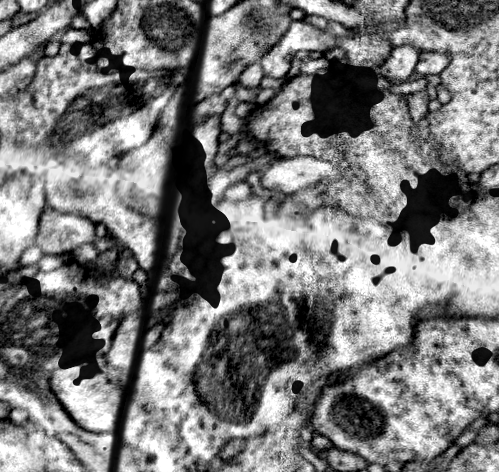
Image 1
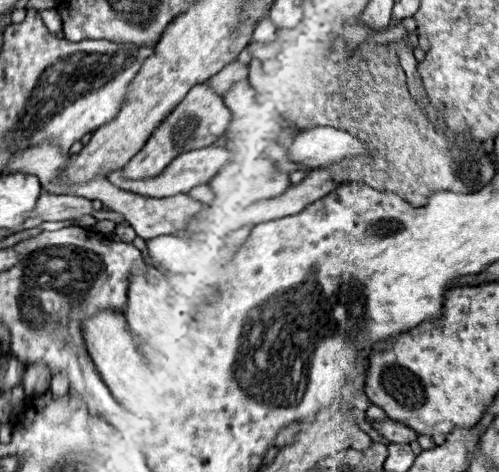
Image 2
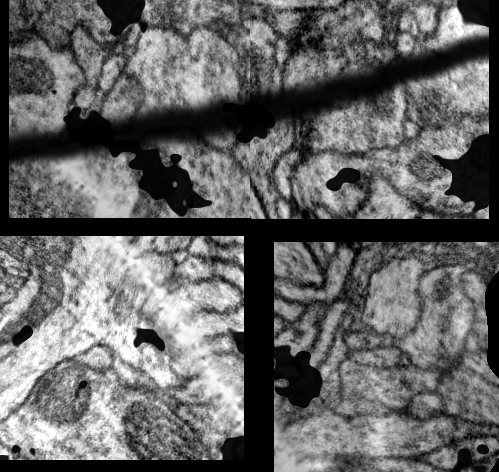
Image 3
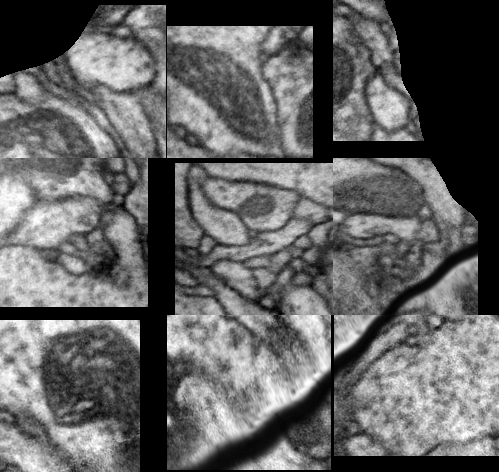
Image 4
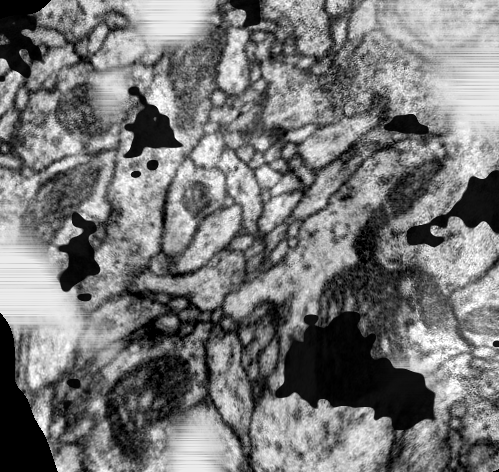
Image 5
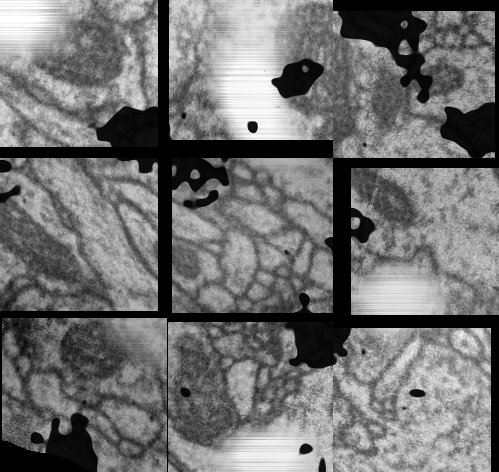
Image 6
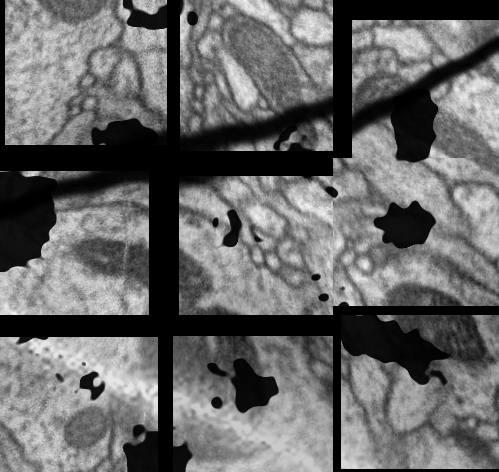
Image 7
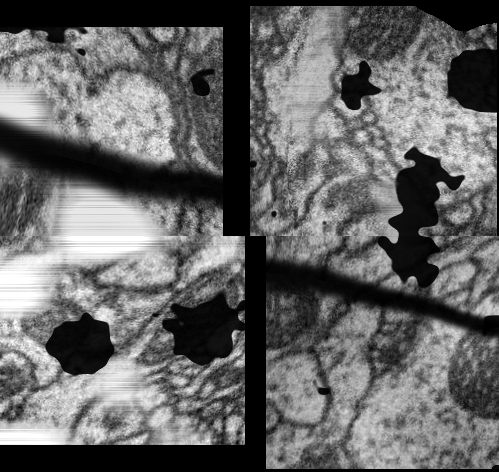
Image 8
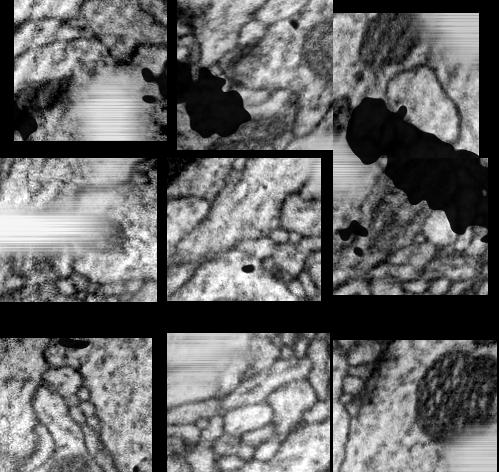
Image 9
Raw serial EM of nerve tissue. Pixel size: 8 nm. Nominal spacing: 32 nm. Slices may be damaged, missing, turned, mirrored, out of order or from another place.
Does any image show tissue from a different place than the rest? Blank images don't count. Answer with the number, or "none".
3

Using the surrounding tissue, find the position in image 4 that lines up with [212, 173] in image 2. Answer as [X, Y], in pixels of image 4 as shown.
[226, 243]

